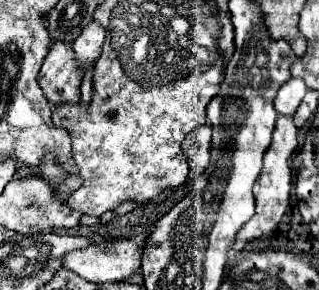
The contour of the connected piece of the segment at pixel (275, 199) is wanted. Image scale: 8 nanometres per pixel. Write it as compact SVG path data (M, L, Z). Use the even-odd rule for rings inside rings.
M279 117L275 131L273 131L273 141L269 145L269 149L265 151L265 159L263 159L263 169L253 185L253 195L255 195L255 215L239 229L235 243L231 245L231 249L227 251L227 261L233 261L235 253L241 251L249 241L269 235L271 231L277 229L281 217L285 215L285 211L289 209L289 191L291 191L291 165L289 159L297 149L297 129L293 125L293 117Z

